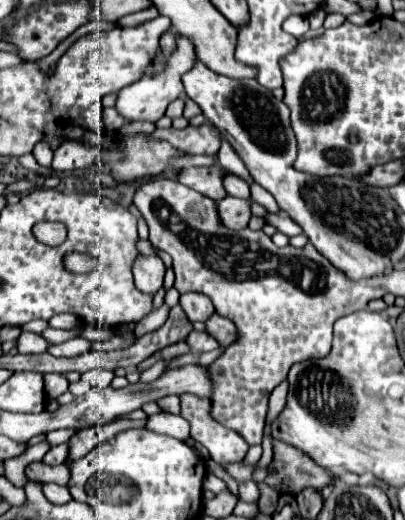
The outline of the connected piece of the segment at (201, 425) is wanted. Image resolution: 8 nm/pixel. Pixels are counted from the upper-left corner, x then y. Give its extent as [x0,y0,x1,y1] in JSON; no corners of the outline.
[180,393,248,463]

